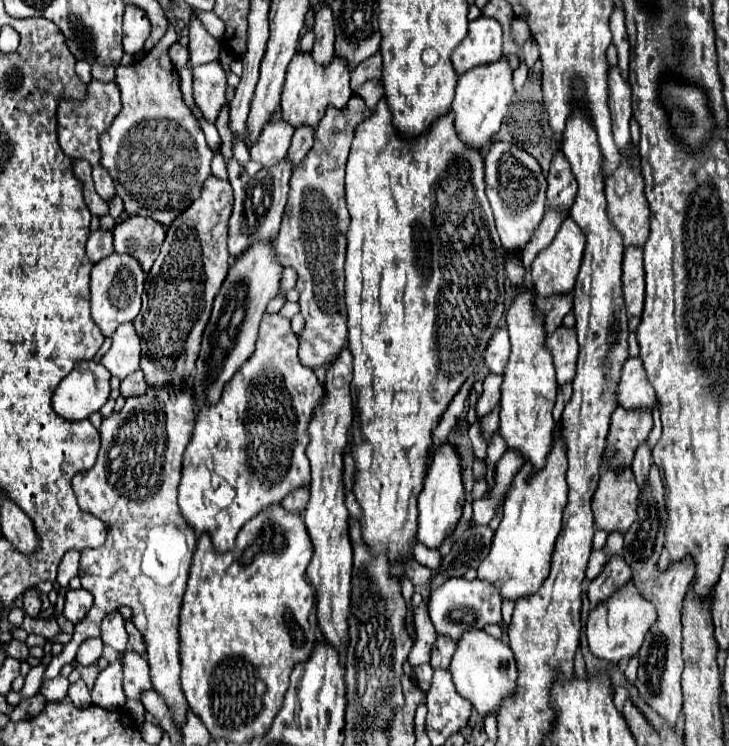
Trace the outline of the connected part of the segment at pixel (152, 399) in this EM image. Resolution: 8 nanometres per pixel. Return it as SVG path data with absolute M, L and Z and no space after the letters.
M189 381L183 383L183 387L149 387L143 395L127 399L121 411L103 419L99 429L101 449L95 465L73 477L79 507L107 525L105 543L97 549L81 551L79 577L83 589L91 591L95 601L81 623L75 625L73 639L65 645L61 655L51 659L43 675L43 679L57 677L61 667L75 659L85 639L99 637L103 617L127 605L133 611L135 627L145 639L153 689L165 699L177 725L183 723L189 711L181 691L177 625L189 567L197 547L197 535L179 511L177 487L193 425L195 397Z

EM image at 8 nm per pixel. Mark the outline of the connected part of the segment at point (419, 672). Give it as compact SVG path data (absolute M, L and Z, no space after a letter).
M427 663L427 665L419 665L419 667L415 667L415 669L413 669L413 677L415 677L417 685L419 685L423 691L427 691L429 685L431 685L431 677L433 677L433 669L431 669L431 665Z

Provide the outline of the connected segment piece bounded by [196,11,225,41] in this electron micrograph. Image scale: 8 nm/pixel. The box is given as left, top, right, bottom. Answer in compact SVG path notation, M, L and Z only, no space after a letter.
M196 11L196 15L199 17L207 31L220 41L225 31L223 21L217 17L213 11Z

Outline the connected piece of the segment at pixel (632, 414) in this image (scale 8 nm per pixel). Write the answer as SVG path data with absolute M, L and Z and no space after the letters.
M617 407L611 419L607 451L603 455L603 471L631 465L635 449L649 437L653 427L651 411L623 411Z

